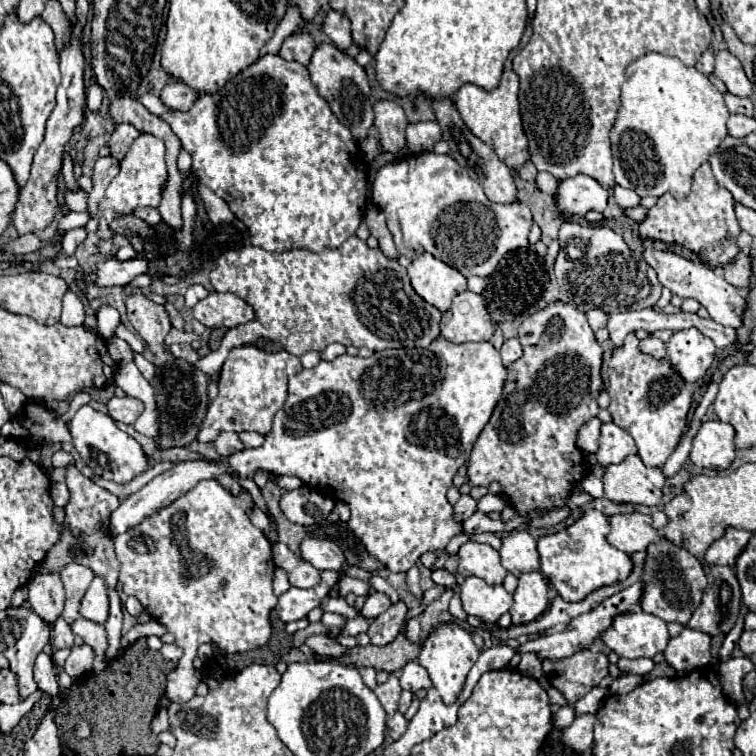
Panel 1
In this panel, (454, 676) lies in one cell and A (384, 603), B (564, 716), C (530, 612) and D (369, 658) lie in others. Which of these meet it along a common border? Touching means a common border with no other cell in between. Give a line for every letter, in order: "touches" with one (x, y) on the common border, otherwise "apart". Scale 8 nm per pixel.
A: apart
B: apart
C: apart
D: touches (419, 651)

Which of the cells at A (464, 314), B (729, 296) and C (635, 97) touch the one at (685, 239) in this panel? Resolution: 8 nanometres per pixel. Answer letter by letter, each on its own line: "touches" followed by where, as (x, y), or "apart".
A: apart
B: touches (711, 267)
C: touches (690, 185)

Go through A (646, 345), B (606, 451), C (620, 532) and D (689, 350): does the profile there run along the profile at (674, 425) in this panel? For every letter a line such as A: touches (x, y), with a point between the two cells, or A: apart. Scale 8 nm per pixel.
A: touches (649, 353)
B: touches (628, 434)
C: apart
D: touches (677, 371)

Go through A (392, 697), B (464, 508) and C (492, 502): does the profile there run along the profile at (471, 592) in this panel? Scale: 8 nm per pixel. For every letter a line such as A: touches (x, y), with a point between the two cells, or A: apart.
A: apart
B: apart
C: apart

